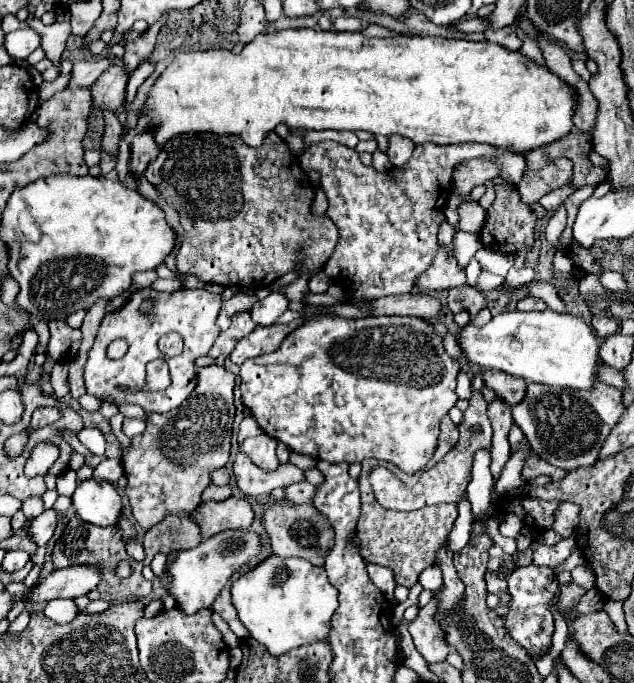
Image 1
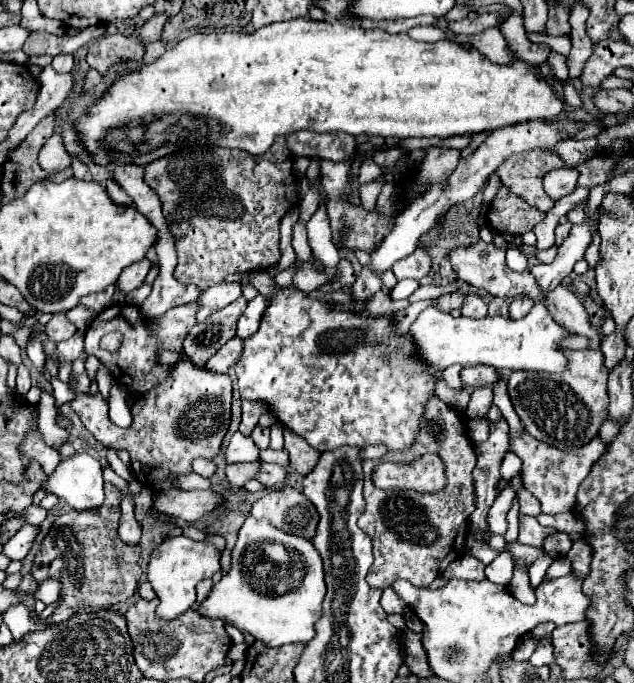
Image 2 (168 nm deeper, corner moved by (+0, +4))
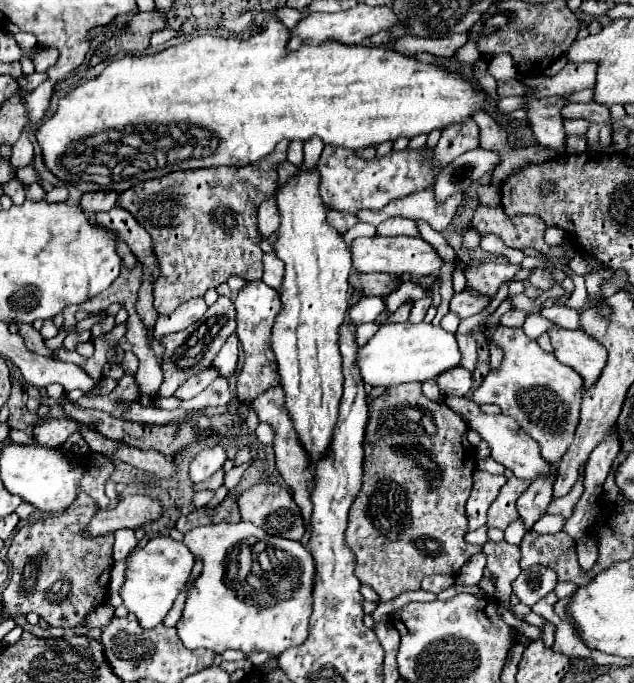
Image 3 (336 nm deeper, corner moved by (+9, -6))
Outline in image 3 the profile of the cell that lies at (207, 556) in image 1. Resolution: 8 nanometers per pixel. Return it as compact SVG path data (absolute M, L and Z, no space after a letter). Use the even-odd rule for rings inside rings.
M156 536L156 538L148 540L148 544L130 558L126 582L122 586L120 596L124 600L124 606L132 614L136 614L140 626L154 628L154 626L162 624L162 620L168 614L168 610L172 608L176 596L188 584L194 562L196 562L194 554L182 542L176 542L170 536Z

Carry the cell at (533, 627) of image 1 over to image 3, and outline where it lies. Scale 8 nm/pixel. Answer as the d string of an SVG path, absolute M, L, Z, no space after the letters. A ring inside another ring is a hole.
M532 482L530 488L518 498L518 514L524 524L524 532L530 532L536 520L546 514L552 500L552 482Z

